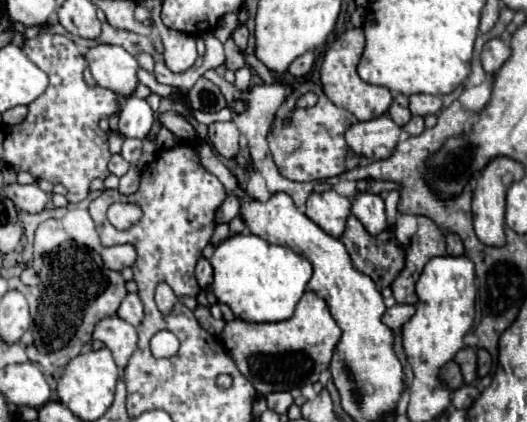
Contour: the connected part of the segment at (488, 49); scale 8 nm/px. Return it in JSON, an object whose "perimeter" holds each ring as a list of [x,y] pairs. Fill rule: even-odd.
{"perimeter":[[[492,38],[484,44],[480,60],[486,72],[496,72],[500,66],[510,58],[510,46],[504,44],[500,38]]]}

